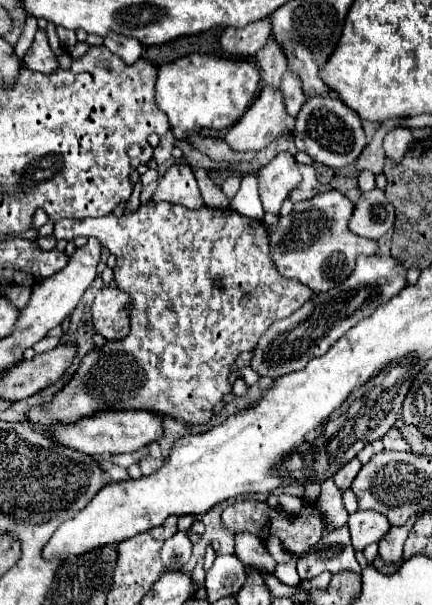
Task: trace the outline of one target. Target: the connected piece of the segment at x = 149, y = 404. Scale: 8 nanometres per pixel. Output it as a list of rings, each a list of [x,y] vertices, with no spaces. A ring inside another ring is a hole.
[[[143,203],[133,215],[115,217],[105,215],[97,219],[73,221],[65,219],[55,223],[53,235],[57,239],[71,241],[85,235],[99,239],[115,257],[115,285],[127,291],[133,299],[131,331],[121,341],[109,341],[103,349],[95,349],[85,355],[77,375],[55,395],[55,399],[43,407],[33,407],[29,419],[43,431],[49,431],[55,421],[77,421],[85,415],[93,415],[105,409],[143,409],[161,415],[183,419],[191,425],[207,423],[213,417],[215,403],[223,395],[231,393],[227,381],[231,365],[239,353],[257,345],[261,333],[283,317],[289,317],[305,301],[313,297],[313,291],[299,281],[285,279],[277,273],[269,257],[269,237],[263,221],[239,215],[233,209],[203,207],[191,211],[177,203]],[[215,279],[223,281],[223,289],[215,287]]]

